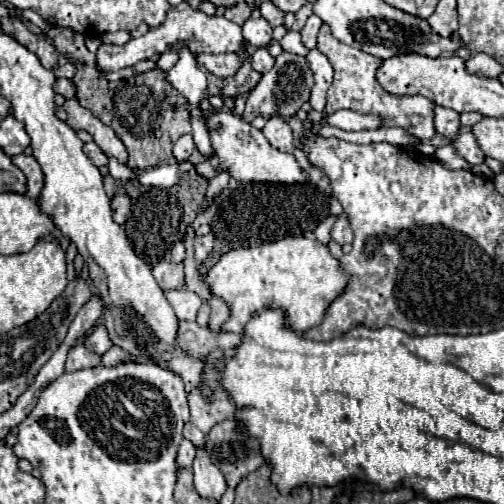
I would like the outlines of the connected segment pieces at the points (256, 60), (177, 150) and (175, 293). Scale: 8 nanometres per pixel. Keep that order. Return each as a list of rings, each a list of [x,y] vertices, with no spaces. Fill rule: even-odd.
[[[256,48],[250,56],[250,64],[252,64],[252,70],[266,74],[274,66],[274,58],[268,54],[266,48]]]
[[[184,134],[182,138],[178,138],[178,142],[174,144],[174,158],[178,162],[184,162],[190,158],[190,154],[194,152],[194,142],[192,142],[192,136],[190,134]]]
[[[176,288],[176,290],[164,292],[164,296],[172,304],[178,320],[184,320],[184,322],[194,322],[196,320],[196,314],[202,306],[202,300],[194,292],[190,292],[186,288]]]

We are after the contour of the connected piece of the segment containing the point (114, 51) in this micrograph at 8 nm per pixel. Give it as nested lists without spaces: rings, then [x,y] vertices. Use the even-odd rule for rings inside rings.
[[[186,2],[170,8],[166,22],[158,28],[150,28],[144,36],[140,38],[130,38],[124,46],[112,46],[112,44],[102,44],[96,52],[96,62],[104,70],[122,70],[126,66],[134,66],[140,60],[148,60],[156,54],[168,52],[168,48],[176,48],[180,52],[182,48],[188,48],[194,56],[198,54],[226,54],[226,52],[242,52],[244,50],[244,36],[242,28],[234,22],[228,22],[222,16],[206,16],[204,12],[192,10]]]

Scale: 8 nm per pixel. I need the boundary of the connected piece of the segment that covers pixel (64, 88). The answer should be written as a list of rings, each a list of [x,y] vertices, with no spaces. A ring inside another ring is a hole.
[[[64,78],[56,79],[54,83],[54,91],[57,94],[64,96],[66,99],[73,98],[76,94],[74,84],[72,90],[72,82]]]

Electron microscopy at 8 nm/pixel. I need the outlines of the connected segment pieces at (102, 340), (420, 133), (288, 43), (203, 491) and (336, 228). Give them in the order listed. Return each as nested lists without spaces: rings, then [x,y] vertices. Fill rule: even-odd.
[[[98,324],[98,326],[92,330],[92,334],[86,336],[84,346],[86,346],[88,350],[100,354],[100,356],[102,356],[104,352],[108,352],[108,348],[112,348],[112,340],[110,340],[108,330],[104,328],[104,324]]]
[[[322,24],[320,32],[318,32],[318,50],[330,60],[330,64],[334,68],[334,82],[328,90],[328,102],[324,108],[326,114],[332,114],[342,108],[362,112],[362,114],[380,114],[384,118],[384,126],[402,126],[410,134],[420,138],[422,142],[428,142],[434,138],[436,128],[432,124],[432,116],[434,116],[436,104],[424,96],[392,96],[392,94],[388,94],[374,78],[380,58],[374,58],[366,52],[360,52],[358,48],[342,44],[340,40],[336,40],[330,34],[330,28],[326,24]]]
[[[292,30],[284,36],[284,50],[292,52],[292,54],[298,54],[298,56],[308,54],[308,48],[300,40],[300,32],[292,32]]]
[[[204,444],[196,448],[196,460],[194,460],[194,486],[198,490],[200,496],[204,498],[216,498],[220,500],[220,496],[226,490],[226,480],[220,472],[220,468],[216,468],[216,464],[212,464]]]
[[[344,214],[334,222],[334,226],[332,226],[332,230],[330,230],[330,236],[332,236],[332,240],[338,242],[340,246],[352,242],[352,230],[350,230],[350,224],[348,224],[348,220],[346,220]]]

